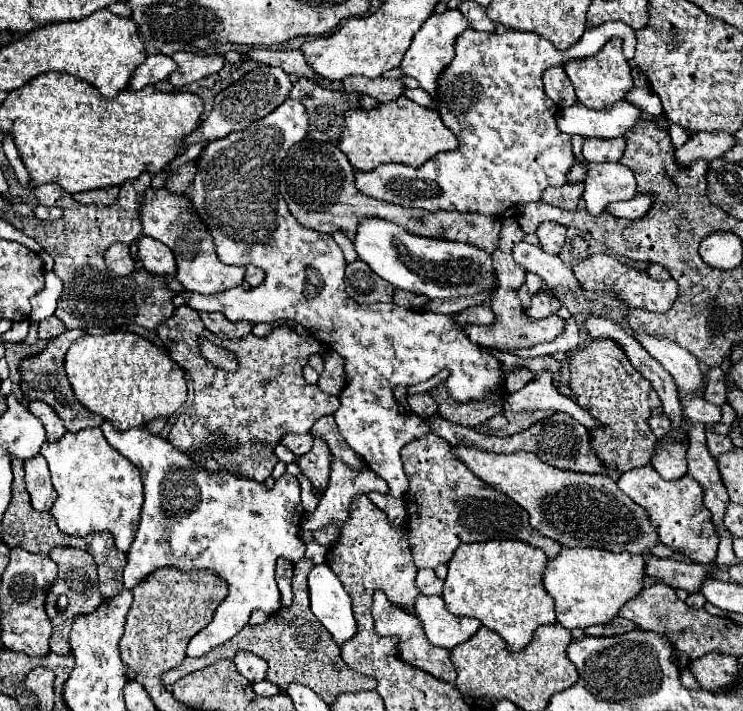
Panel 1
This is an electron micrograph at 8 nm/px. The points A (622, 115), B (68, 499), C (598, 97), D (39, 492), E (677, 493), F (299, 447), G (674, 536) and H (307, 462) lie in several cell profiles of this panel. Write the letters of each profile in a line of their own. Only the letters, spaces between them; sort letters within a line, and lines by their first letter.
A
B
C
D
E G
F
H

